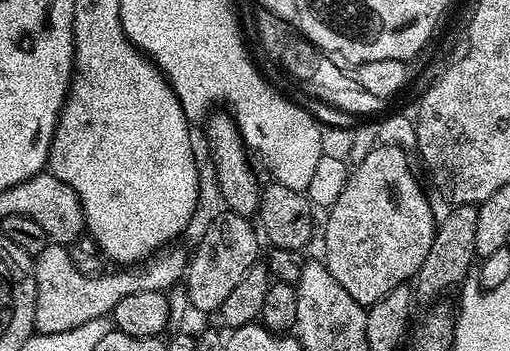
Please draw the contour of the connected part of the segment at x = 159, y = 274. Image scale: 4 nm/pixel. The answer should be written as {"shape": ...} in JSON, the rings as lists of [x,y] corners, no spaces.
{"shape":[[[49,243],[33,262],[37,295],[34,329],[40,334],[63,334],[83,326],[83,322],[91,322],[91,318],[109,316],[115,302],[119,302],[119,298],[127,298],[127,294],[139,294],[143,290],[168,293],[169,287],[176,280],[178,283],[187,271],[187,252],[177,247],[166,247],[140,270],[113,270],[117,272],[88,276],[77,269],[77,264],[69,253],[72,251],[66,245]]]}

